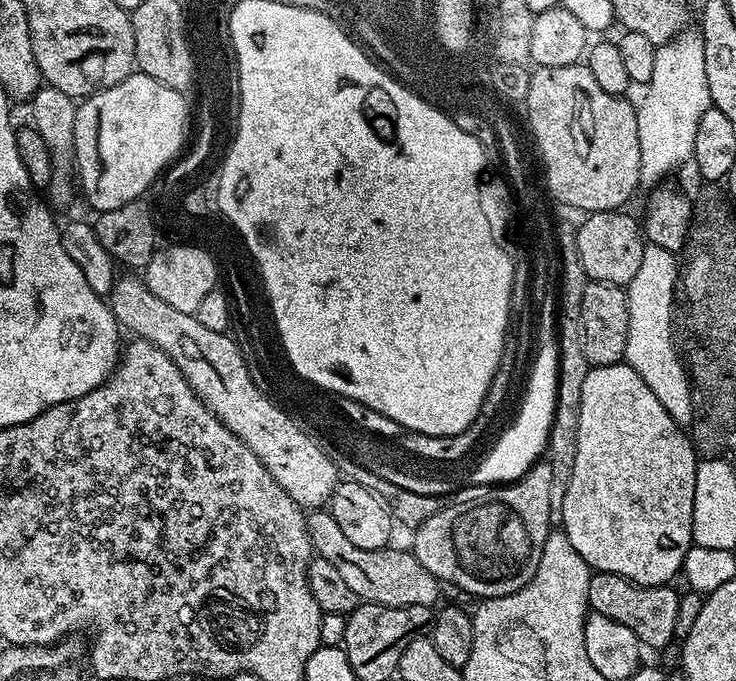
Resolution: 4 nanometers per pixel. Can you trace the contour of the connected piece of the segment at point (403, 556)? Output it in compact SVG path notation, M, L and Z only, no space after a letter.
M316 510L310 516L310 531L312 533L312 550L316 556L326 558L326 562L332 563L338 569L338 574L342 574L342 579L350 586L350 590L354 590L354 594L361 600L370 604L381 604L382 606L394 606L395 608L405 608L406 606L432 606L435 605L435 600L440 596L440 588L442 589L441 581L434 578L434 574L430 574L430 570L426 570L426 566L422 566L422 562L418 562L418 558L412 555L411 551L395 546L387 548L379 548L378 550L362 550L362 546L354 546L354 542L350 542L350 538L346 538L346 534L342 534L342 530L338 527L338 522L334 522L331 511Z

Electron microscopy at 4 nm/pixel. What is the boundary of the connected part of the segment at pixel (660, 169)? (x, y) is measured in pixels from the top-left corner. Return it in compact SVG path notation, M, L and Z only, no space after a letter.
M685 30L670 43L657 47L654 74L643 89L644 101L639 101L636 110L638 142L642 150L640 182L644 186L659 185L663 176L692 160L698 122L702 122L702 114L712 107L710 86L706 82L704 37L699 31L692 31Z

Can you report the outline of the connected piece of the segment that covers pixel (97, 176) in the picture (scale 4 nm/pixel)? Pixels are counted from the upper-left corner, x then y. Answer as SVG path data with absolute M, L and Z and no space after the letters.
M139 74L128 76L118 86L110 86L93 96L81 99L76 106L74 118L74 150L76 158L74 170L78 175L78 188L84 191L93 213L113 212L119 208L127 208L128 203L145 195L144 184L153 180L152 172L163 173L168 163L181 155L180 139L188 134L184 128L187 118L184 110L189 101L183 94L167 89L164 84L152 84L152 80L143 80Z

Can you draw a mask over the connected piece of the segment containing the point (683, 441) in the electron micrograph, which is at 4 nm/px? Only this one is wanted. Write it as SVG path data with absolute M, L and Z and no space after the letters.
M626 362L610 366L589 367L586 383L582 386L582 406L578 414L578 454L574 458L574 475L570 478L570 486L566 490L566 498L562 502L562 531L570 538L570 546L582 554L588 567L598 572L609 572L624 576L642 586L658 586L672 582L675 576L681 575L686 554L693 546L692 519L694 518L694 478L698 453L692 446L689 433L681 425L670 418L666 406L658 402L654 390L642 382L638 370L634 370Z

